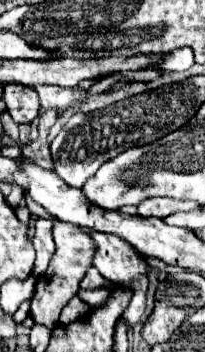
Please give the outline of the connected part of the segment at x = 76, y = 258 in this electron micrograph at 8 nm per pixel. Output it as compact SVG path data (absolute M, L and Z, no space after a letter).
M58 219L54 221L54 243L56 243L56 253L54 253L46 273L42 273L38 277L36 291L32 297L32 307L30 307L30 317L34 319L34 323L44 325L48 329L58 327L60 311L78 293L82 277L92 267L92 257L94 257L94 249L96 249L90 233L86 229L82 229L78 225L62 223Z

